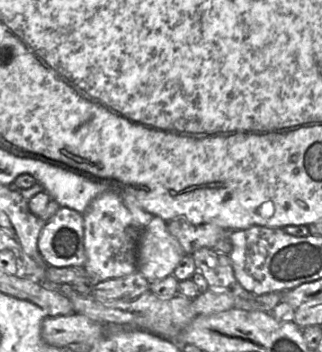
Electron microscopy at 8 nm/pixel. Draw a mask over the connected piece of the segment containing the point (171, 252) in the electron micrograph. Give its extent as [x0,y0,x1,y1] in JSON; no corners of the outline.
[137,216,185,282]

